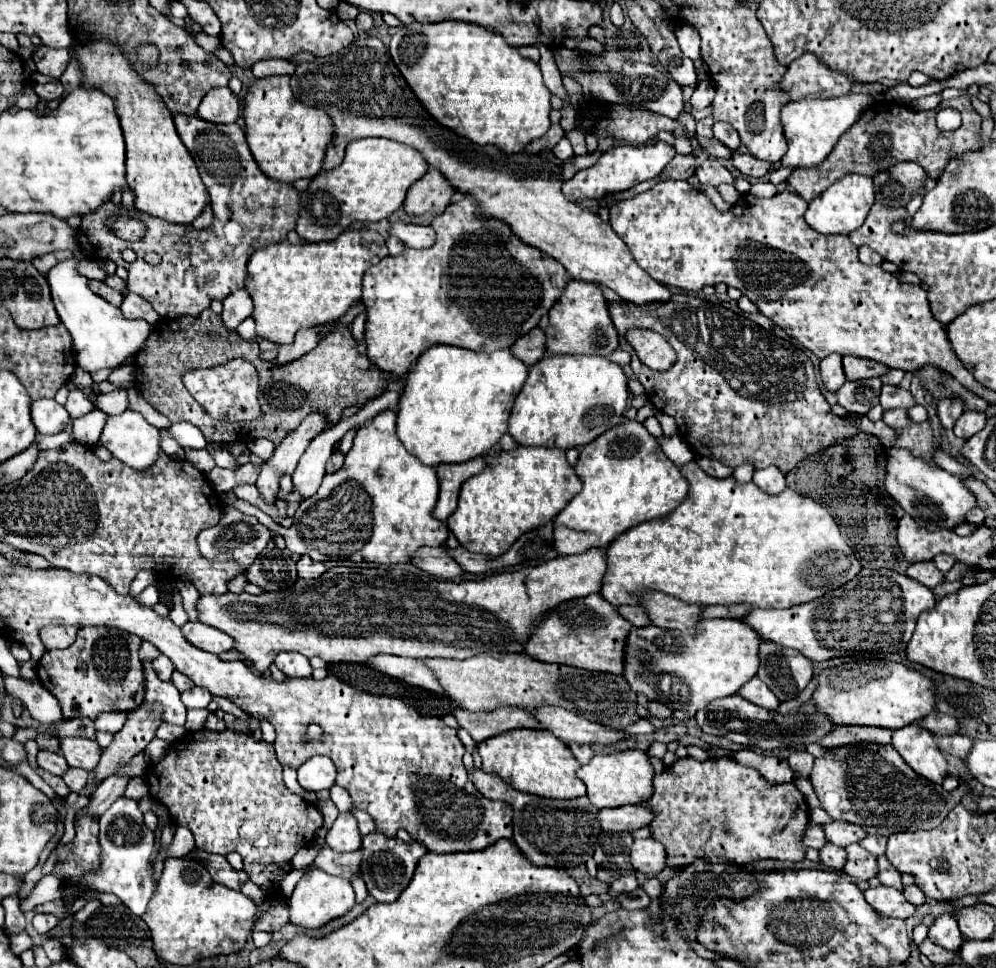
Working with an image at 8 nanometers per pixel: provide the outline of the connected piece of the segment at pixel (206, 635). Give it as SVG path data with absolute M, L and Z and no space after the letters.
M185 623L181 627L181 633L191 645L195 645L197 649L203 649L207 653L219 655L223 651L233 649L233 639L227 633L221 633L203 623Z

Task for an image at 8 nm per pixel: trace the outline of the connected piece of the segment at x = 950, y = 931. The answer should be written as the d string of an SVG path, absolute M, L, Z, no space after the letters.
M941 915L937 917L937 921L929 927L929 939L947 949L947 951L957 951L963 943L963 937L961 937L961 931L957 927L957 921L953 915Z

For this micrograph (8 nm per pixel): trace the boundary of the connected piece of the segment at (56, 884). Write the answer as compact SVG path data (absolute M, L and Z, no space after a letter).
M45 875L45 877L41 877L41 881L35 885L35 889L29 893L29 897L21 901L21 911L27 913L27 911L33 911L33 909L35 909L37 905L41 905L41 903L61 899L61 893L63 893L61 881L59 881L55 875Z

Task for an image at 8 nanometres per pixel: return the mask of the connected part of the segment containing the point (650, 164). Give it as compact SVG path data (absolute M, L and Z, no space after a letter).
M657 141L655 145L643 145L643 147L631 147L631 145L617 145L613 149L609 149L607 153L603 153L595 165L575 173L575 177L571 181L563 183L563 193L569 201L579 203L581 199L601 199L605 195L611 193L619 193L625 189L631 189L633 185L659 177L661 171L665 169L665 165L673 159L675 149L669 147L663 141Z

